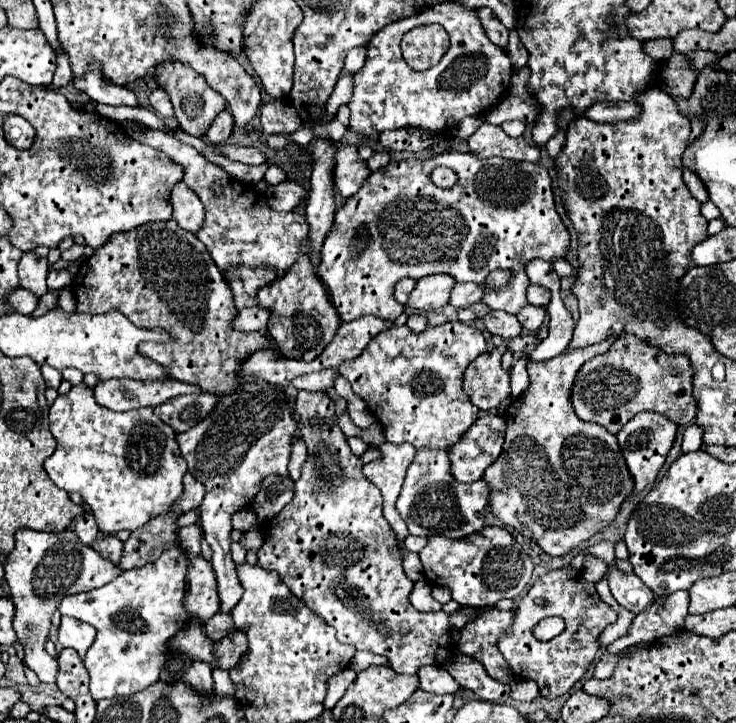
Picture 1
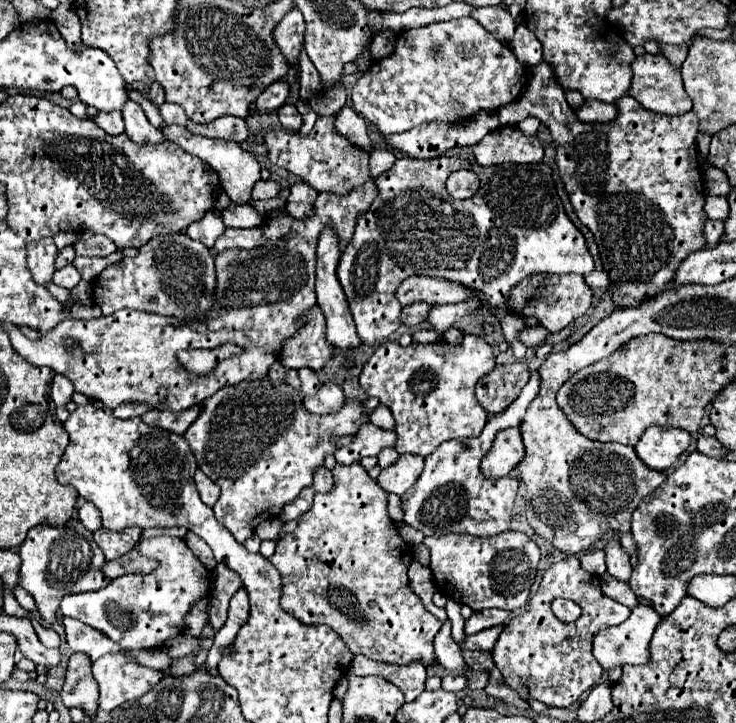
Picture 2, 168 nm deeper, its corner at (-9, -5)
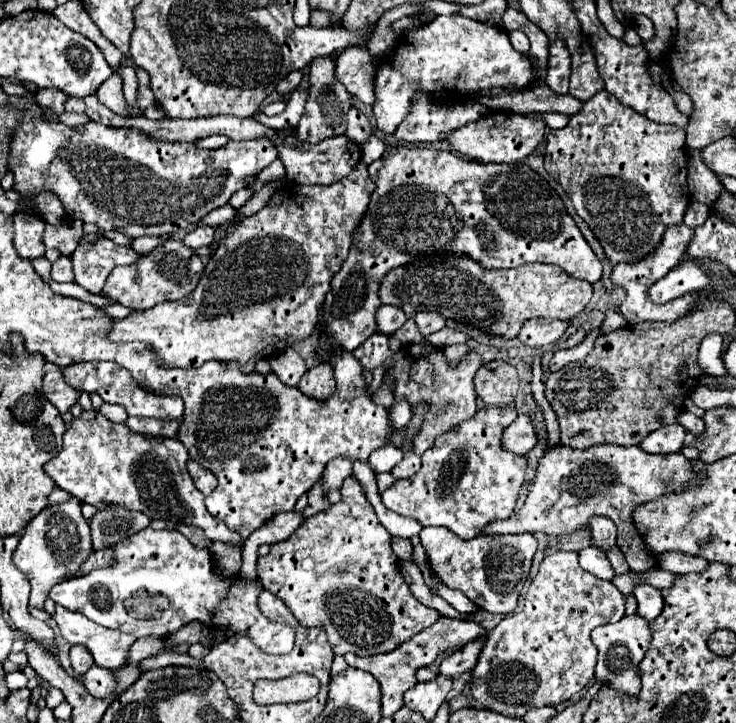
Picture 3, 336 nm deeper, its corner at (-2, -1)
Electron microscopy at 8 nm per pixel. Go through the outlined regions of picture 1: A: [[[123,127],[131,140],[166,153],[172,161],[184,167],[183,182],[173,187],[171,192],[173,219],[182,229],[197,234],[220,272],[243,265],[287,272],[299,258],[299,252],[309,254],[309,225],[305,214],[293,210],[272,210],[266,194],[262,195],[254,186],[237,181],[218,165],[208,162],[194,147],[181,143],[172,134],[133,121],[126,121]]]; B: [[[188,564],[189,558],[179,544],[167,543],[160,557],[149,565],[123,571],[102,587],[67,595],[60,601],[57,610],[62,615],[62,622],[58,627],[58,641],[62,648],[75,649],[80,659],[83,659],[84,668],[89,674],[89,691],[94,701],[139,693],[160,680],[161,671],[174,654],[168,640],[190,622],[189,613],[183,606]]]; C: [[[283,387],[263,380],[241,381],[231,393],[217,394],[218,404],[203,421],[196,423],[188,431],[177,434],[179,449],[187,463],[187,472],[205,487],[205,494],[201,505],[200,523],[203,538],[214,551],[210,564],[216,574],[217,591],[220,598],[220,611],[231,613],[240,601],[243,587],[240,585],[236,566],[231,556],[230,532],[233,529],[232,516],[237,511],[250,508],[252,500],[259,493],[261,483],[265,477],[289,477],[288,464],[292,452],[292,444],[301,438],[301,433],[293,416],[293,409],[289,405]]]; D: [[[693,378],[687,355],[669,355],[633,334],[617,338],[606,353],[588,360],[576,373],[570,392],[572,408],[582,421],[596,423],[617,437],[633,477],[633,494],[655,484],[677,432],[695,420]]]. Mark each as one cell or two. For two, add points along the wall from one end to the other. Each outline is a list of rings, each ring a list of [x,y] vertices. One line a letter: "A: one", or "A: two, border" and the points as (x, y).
A: two, border (183, 181), (201, 200), (204, 208), (203, 224), (197, 231), (197, 234)
B: two, border (62, 616), (72, 616), (86, 622), (96, 632), (83, 660)
C: one
D: two, border (681, 427), (659, 412), (645, 410), (638, 412), (614, 435)

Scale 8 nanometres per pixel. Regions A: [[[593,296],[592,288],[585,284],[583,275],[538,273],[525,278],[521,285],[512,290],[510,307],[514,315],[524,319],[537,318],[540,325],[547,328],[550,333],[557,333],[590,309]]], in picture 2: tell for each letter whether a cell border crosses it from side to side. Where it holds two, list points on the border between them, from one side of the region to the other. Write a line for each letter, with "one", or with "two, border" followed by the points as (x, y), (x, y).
A: one

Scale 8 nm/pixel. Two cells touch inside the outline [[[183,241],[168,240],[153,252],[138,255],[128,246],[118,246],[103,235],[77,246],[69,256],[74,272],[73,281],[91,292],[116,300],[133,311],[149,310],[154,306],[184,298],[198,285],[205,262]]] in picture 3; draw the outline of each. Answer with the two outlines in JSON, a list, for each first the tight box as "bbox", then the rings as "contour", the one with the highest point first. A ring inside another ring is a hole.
[{"bbox":[69,235,141,294],"contour":[[[101,235],[77,246],[69,258],[74,272],[73,281],[91,294],[101,294],[114,269],[135,264],[141,255],[131,245],[118,246]]]},{"bbox":[101,240,205,311],"contour":[[[168,240],[153,252],[141,255],[135,264],[114,269],[101,295],[133,311],[149,310],[162,302],[182,299],[198,285],[205,267],[205,262],[194,251],[183,241]]]}]

